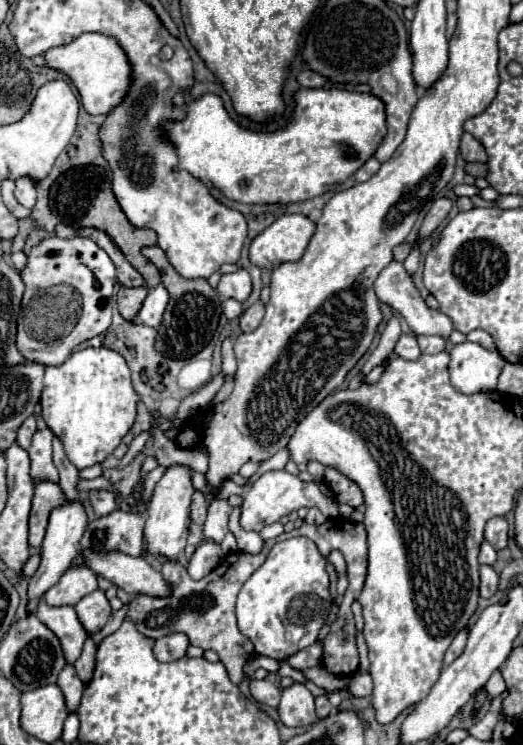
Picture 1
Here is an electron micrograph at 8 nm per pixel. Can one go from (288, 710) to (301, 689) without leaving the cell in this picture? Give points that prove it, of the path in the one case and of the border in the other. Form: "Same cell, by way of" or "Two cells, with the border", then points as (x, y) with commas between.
Same cell, by way of (293, 700)

